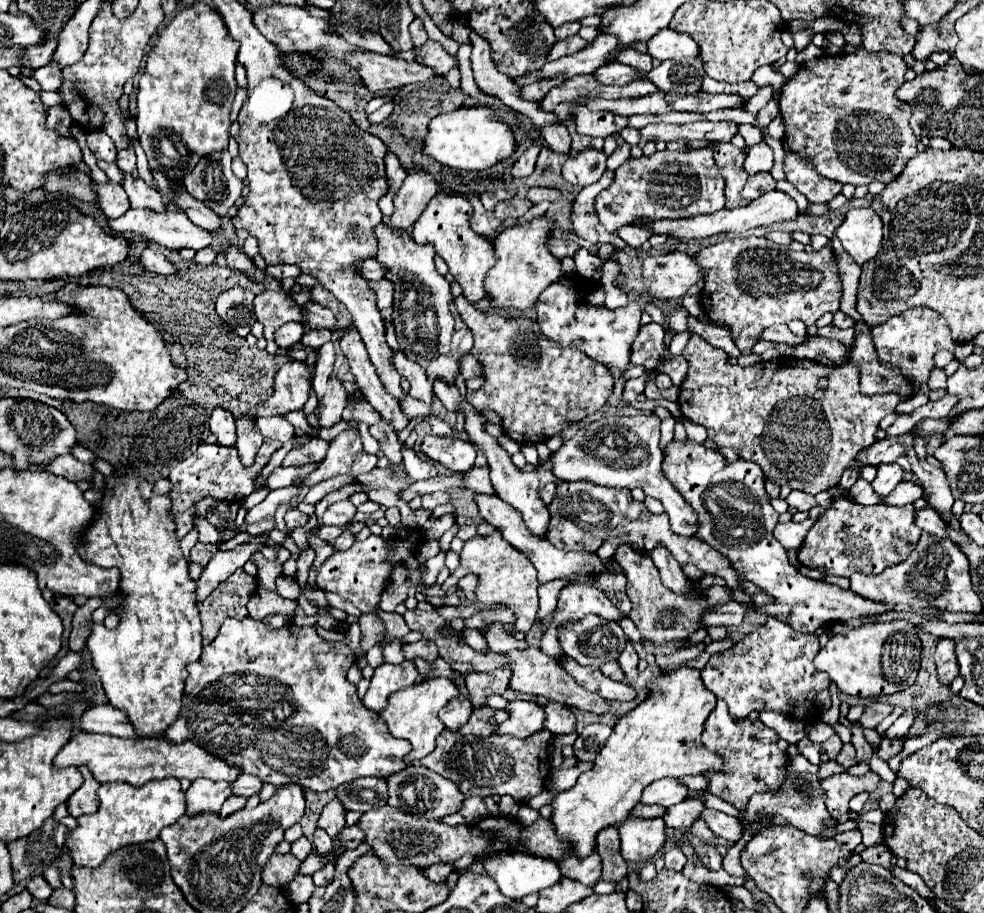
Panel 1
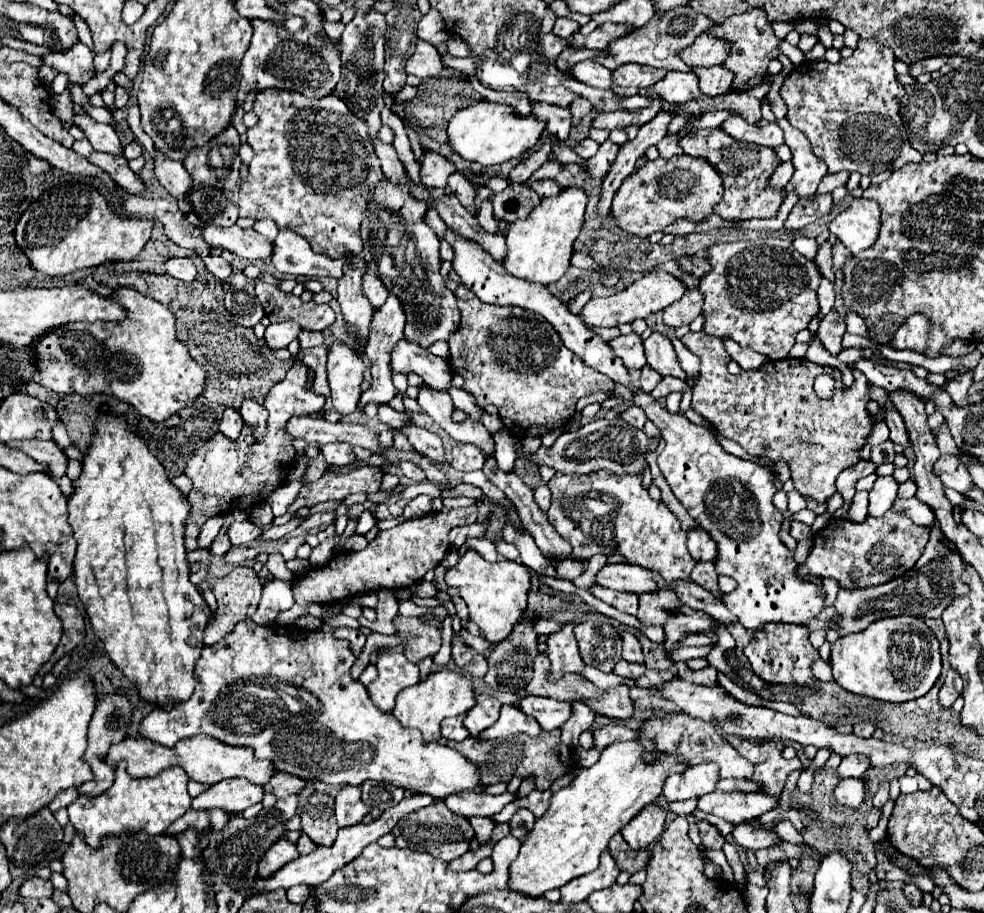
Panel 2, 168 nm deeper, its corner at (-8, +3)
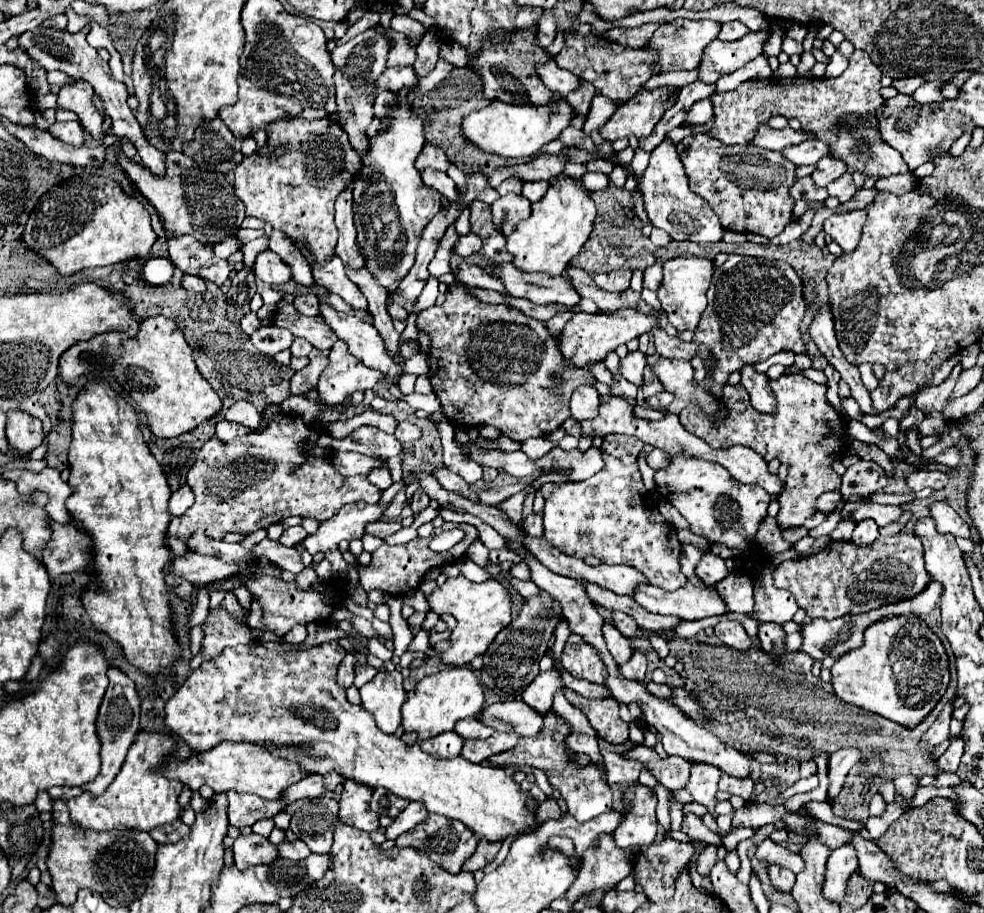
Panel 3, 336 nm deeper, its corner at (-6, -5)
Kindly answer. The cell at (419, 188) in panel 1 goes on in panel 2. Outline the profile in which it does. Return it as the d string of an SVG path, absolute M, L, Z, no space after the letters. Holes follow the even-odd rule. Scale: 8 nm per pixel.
M427 149L423 157L423 169L421 169L421 181L427 187L445 187L447 177L455 171L455 165L445 159L443 155Z

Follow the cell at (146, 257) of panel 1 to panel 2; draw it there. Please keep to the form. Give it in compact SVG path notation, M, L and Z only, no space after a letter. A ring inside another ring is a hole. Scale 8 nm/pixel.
M171 257L165 261L165 269L167 273L184 282L190 282L195 279L197 275L197 269L195 269L195 263L187 257Z

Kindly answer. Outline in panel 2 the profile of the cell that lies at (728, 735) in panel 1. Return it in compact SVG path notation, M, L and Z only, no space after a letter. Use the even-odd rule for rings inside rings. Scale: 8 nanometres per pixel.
M727 737L733 747L747 757L755 765L753 781L763 785L763 793L771 793L771 797L779 797L785 787L785 779L791 771L801 767L801 761L795 759L783 759L781 741L773 743L755 743L755 741L743 741L741 737Z

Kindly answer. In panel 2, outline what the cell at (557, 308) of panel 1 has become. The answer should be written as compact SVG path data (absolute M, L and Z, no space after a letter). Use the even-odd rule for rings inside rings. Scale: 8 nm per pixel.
M631 333L631 335L621 335L615 341L609 343L611 349L615 349L615 355L623 359L627 369L641 369L645 367L645 355L643 355L643 343L641 337Z

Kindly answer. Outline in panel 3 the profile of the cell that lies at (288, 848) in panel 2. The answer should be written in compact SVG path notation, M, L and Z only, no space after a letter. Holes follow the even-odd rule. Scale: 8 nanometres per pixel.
M257 833L239 835L233 843L233 851L235 851L235 865L237 869L243 871L255 865L273 863L279 857L277 845L273 845L271 841L267 841L267 837Z

